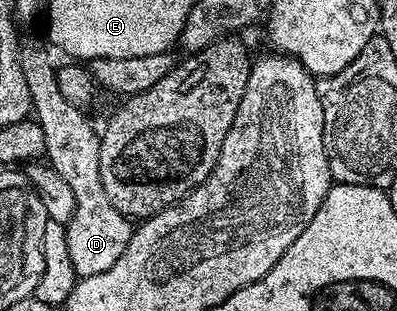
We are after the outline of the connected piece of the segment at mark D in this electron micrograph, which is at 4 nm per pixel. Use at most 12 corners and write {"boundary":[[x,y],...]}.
{"boundary":[[25,39],[20,69],[47,163],[74,192],[66,246],[77,277],[122,258],[134,224],[106,198],[100,132]]}

